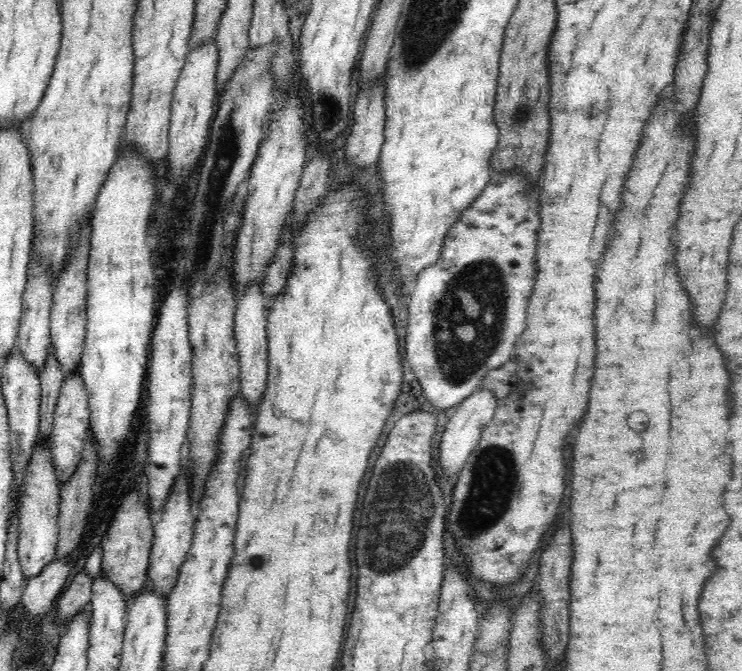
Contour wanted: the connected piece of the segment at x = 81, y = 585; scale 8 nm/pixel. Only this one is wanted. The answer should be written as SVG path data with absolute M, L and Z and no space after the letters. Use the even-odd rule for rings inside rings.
M84 569L75 575L68 589L58 600L55 618L62 628L68 626L68 622L81 612L86 603L91 603L91 584L92 578L89 578Z

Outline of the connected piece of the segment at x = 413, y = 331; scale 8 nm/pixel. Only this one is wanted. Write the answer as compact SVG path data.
M504 172L491 173L490 180L483 193L480 194L472 204L464 210L459 221L451 228L444 242L443 252L440 254L439 262L435 265L428 266L422 274L420 274L416 282L416 288L412 290L411 297L408 300L409 322L407 327L406 341L406 358L410 362L411 369L414 370L420 386L422 386L422 394L428 400L428 404L432 406L432 410L436 414L446 412L450 408L457 408L458 404L466 400L470 394L474 394L479 390L482 384L482 378L486 376L486 372L500 368L512 356L512 350L515 349L517 338L524 332L525 322L527 321L527 304L529 303L530 291L533 289L534 281L534 251L537 245L537 227L540 226L541 218L538 213L540 206L539 194L541 185L534 186L534 193L525 192L526 186L522 184L520 176L509 176Z

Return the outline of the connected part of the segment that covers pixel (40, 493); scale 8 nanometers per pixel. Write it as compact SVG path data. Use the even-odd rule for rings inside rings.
M51 438L36 440L31 465L27 469L27 489L23 497L23 509L18 514L20 530L17 551L25 582L38 577L55 558L59 536L57 518L60 502L61 488L51 461Z

